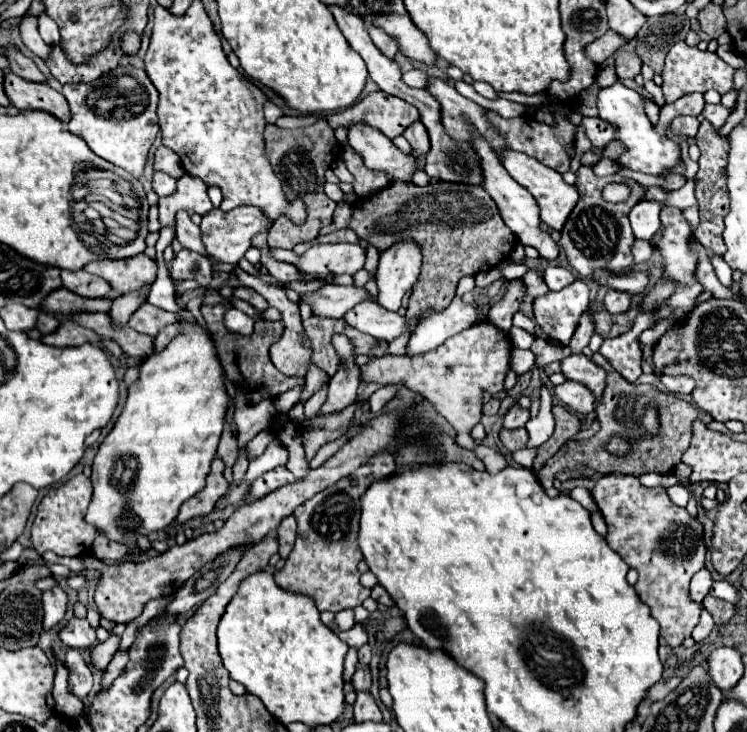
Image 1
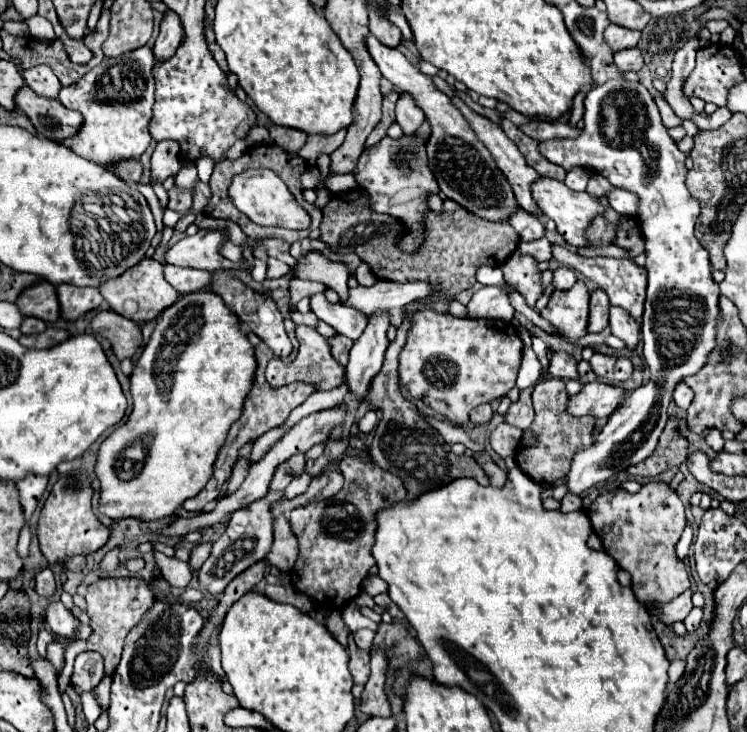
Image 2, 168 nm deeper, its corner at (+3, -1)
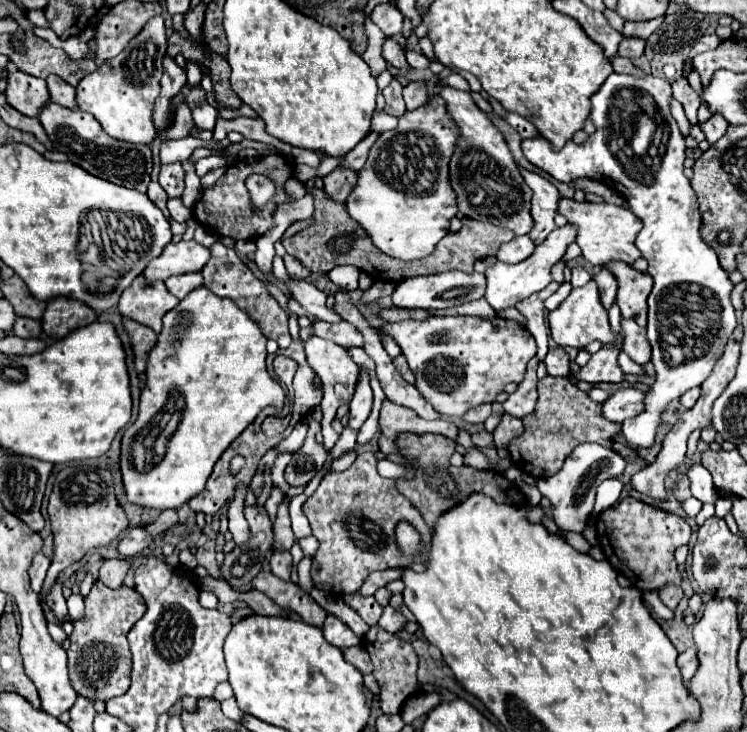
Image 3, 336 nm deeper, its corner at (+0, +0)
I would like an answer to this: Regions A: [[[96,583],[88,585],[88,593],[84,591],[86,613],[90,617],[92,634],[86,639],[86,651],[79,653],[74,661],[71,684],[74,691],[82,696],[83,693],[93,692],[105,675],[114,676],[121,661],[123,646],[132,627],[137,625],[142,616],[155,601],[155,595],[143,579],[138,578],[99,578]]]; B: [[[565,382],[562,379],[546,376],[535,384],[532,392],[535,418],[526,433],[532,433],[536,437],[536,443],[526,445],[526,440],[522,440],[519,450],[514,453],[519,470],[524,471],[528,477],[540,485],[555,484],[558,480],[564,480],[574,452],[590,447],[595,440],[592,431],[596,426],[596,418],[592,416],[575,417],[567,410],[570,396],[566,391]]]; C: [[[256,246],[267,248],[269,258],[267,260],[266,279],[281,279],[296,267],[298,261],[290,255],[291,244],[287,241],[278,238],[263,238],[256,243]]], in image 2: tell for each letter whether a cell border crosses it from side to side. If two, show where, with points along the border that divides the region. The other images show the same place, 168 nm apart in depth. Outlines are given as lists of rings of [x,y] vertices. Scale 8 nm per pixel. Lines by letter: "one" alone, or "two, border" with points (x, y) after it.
A: two, border (86, 651), (93, 650), (102, 657), (104, 675)
B: one
C: two, border (269, 257), (272, 256), (282, 260), (291, 269)

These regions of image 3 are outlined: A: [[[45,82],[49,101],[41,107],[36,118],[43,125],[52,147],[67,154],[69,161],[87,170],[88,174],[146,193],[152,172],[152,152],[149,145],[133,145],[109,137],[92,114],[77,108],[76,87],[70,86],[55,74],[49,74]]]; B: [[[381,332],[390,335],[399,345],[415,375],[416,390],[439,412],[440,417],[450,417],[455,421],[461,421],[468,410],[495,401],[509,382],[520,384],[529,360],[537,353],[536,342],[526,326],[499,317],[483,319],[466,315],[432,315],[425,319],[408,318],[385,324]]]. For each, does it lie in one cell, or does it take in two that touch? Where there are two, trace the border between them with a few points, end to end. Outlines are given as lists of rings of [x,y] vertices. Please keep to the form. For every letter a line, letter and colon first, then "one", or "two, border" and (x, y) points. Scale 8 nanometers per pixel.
A: two, border (49, 101), (66, 107), (76, 108)
B: one

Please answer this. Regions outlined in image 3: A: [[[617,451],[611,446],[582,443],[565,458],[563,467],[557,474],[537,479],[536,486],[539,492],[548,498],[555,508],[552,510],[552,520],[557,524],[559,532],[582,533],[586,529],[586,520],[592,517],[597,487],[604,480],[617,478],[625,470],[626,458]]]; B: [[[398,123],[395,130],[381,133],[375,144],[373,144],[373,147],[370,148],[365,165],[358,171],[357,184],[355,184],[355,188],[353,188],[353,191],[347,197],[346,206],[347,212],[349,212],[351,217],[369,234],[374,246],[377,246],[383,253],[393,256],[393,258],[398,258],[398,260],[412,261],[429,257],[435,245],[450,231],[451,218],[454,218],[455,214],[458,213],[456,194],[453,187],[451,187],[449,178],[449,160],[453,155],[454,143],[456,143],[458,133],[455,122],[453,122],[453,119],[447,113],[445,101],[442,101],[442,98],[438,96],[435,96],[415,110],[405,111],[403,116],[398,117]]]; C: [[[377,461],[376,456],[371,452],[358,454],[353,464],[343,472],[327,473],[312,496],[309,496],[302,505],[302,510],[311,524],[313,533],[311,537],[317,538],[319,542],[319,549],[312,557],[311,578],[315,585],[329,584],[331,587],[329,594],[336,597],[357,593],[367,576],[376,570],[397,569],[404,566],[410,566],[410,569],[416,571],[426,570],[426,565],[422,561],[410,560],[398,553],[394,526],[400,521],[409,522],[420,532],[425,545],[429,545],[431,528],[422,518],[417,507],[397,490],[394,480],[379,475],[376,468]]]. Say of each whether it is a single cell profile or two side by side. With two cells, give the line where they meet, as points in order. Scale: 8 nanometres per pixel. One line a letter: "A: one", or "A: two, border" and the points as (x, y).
A: one
B: one
C: one

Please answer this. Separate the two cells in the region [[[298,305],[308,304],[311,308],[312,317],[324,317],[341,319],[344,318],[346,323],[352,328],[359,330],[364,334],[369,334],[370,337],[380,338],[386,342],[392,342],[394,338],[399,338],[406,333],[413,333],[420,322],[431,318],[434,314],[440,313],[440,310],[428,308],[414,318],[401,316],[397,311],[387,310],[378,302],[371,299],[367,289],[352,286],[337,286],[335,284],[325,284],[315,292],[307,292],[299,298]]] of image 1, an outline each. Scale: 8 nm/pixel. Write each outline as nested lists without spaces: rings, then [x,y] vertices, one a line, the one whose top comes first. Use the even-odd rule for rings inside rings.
[[[325,284],[315,292],[307,292],[299,298],[298,305],[308,304],[312,317],[341,319],[357,303],[371,299],[367,289],[352,286]]]
[[[372,299],[362,301],[346,312],[344,319],[352,328],[370,337],[392,342],[406,333],[413,333],[420,322],[431,318],[440,310],[428,308],[414,318],[401,316],[397,311],[387,310]]]

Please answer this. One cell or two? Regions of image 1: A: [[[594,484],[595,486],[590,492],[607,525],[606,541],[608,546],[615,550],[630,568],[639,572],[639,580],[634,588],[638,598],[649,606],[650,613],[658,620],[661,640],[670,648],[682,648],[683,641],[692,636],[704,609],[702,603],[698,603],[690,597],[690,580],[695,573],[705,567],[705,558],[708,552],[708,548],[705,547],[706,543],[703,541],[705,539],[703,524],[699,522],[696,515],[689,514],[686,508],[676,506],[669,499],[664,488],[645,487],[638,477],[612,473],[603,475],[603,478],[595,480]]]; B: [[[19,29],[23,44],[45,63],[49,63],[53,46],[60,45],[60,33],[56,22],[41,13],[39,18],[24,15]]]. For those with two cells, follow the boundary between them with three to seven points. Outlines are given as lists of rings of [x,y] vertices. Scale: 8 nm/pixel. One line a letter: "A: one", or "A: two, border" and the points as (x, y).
A: one
B: two, border (38, 18), (38, 33), (52, 47)

